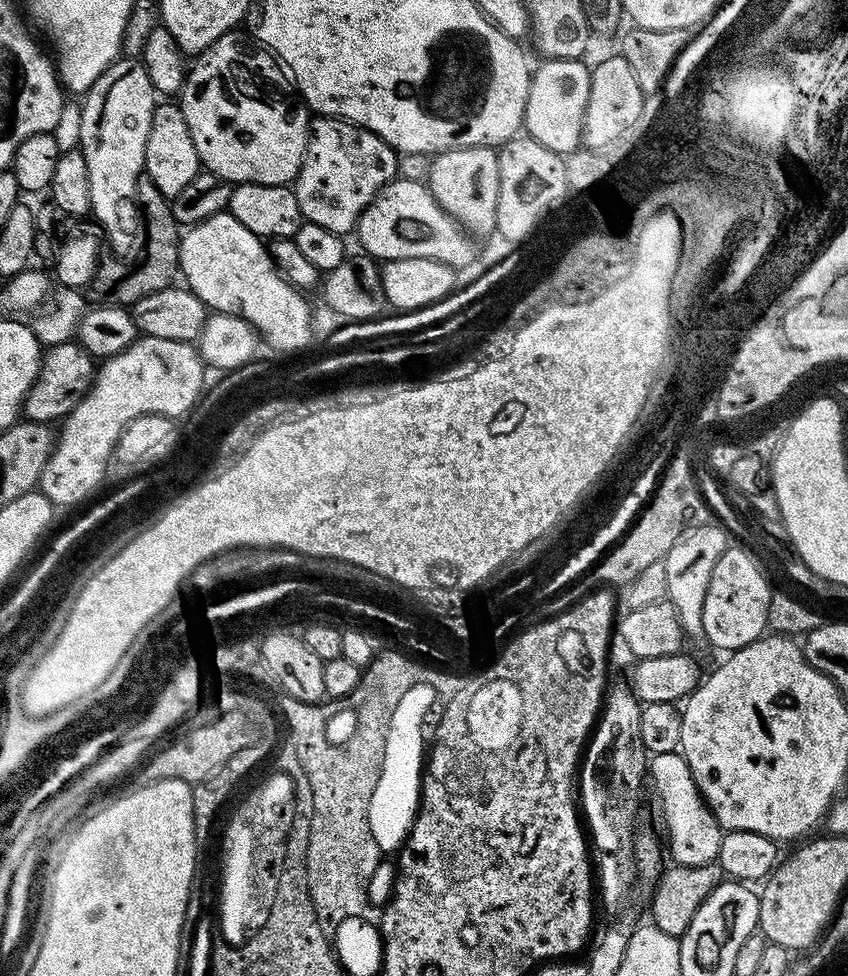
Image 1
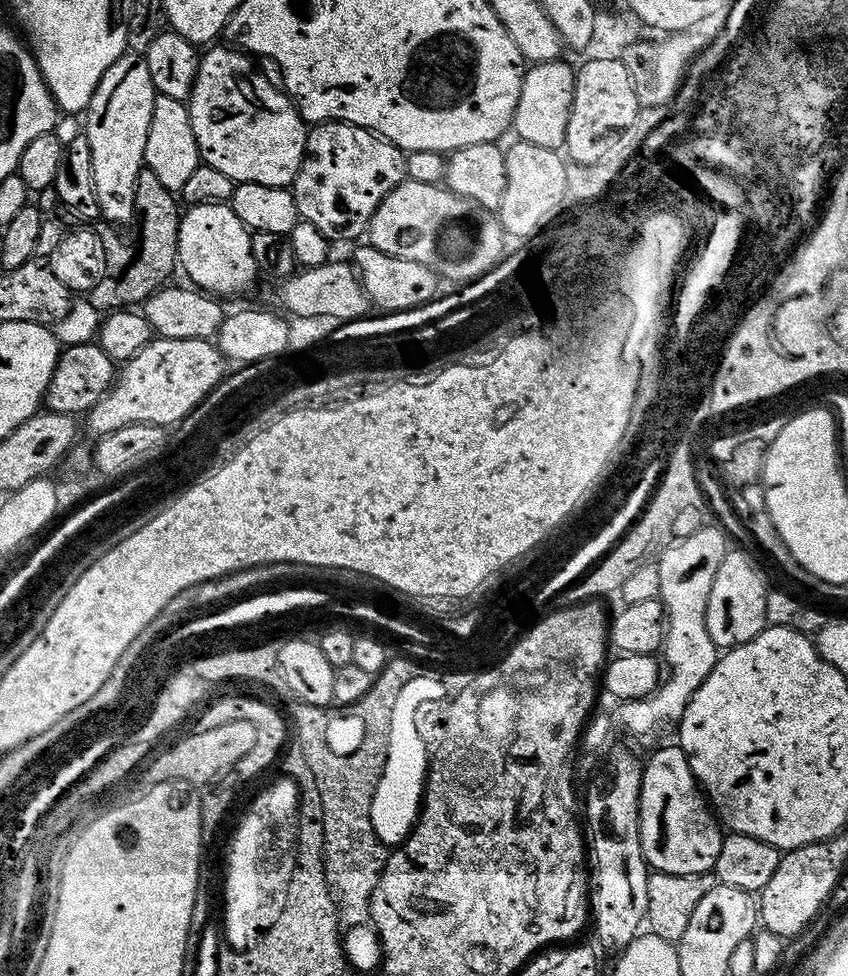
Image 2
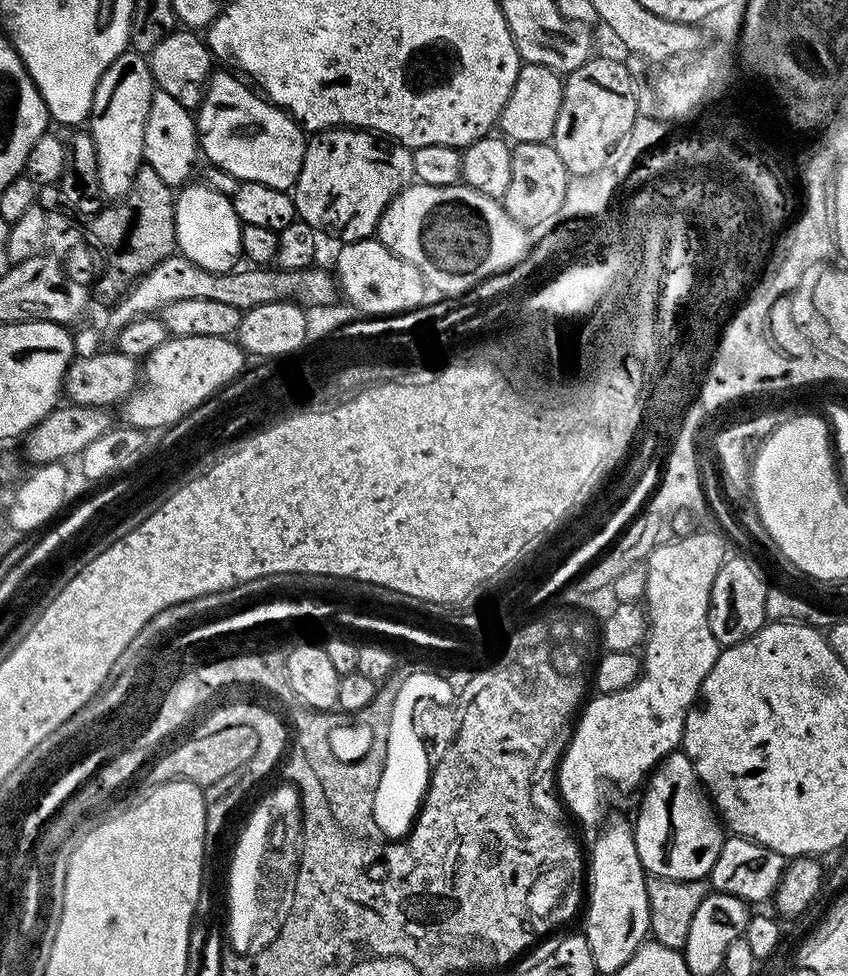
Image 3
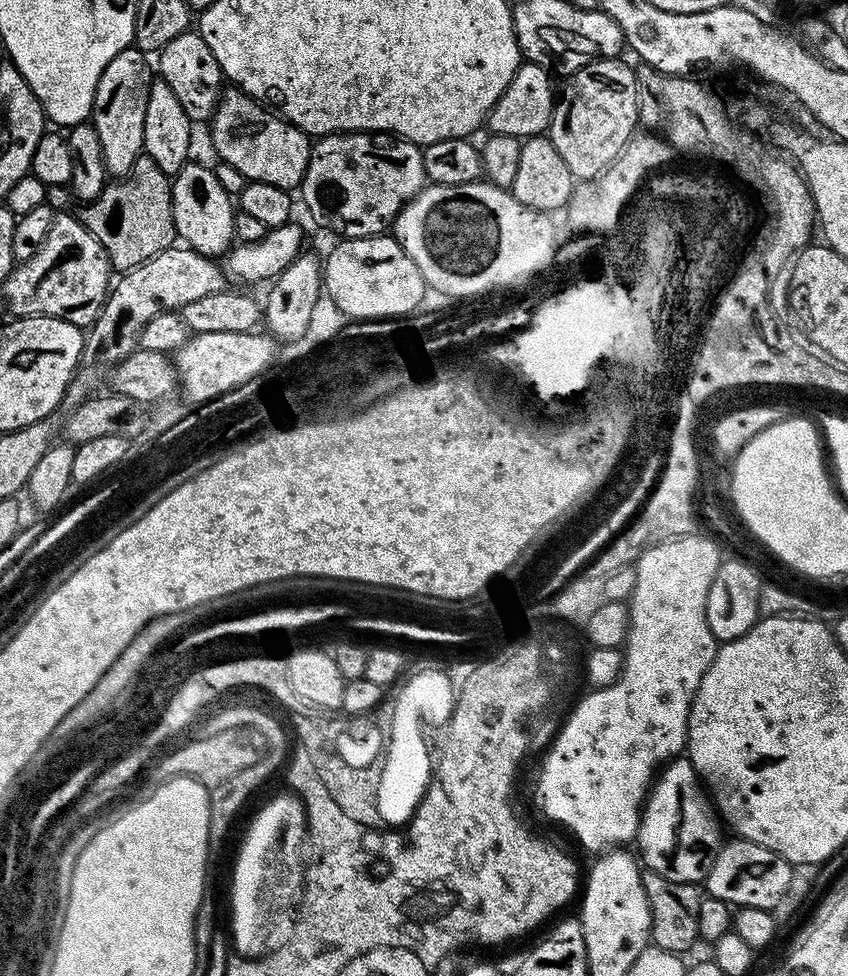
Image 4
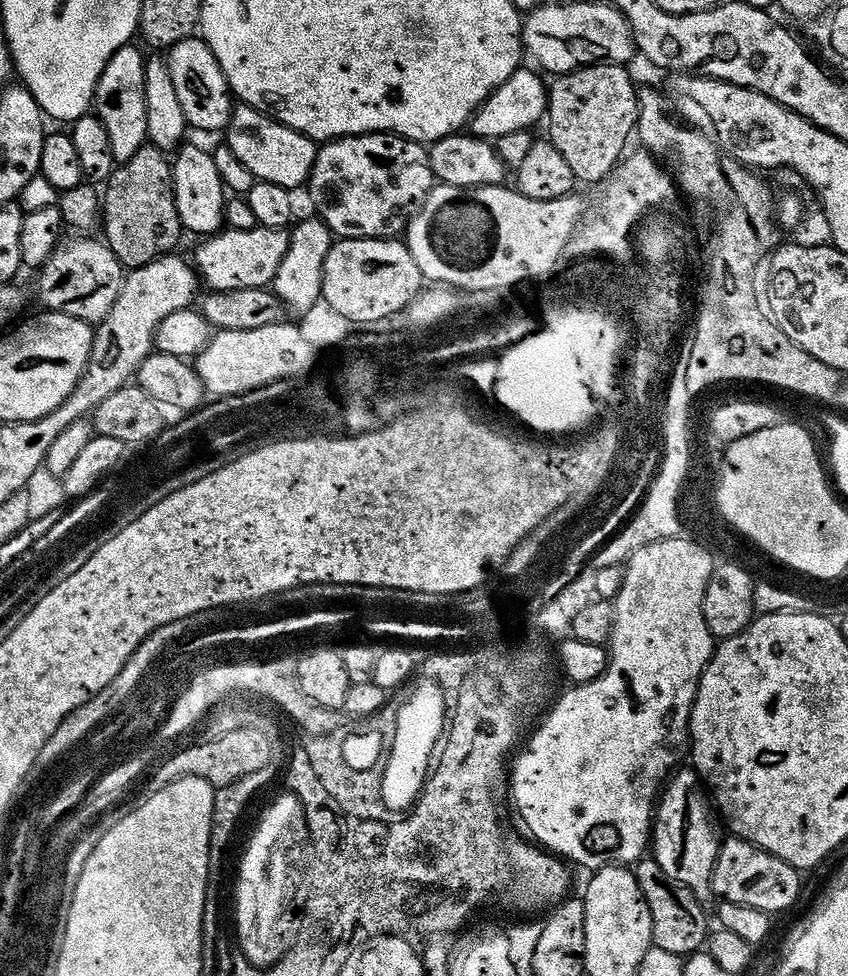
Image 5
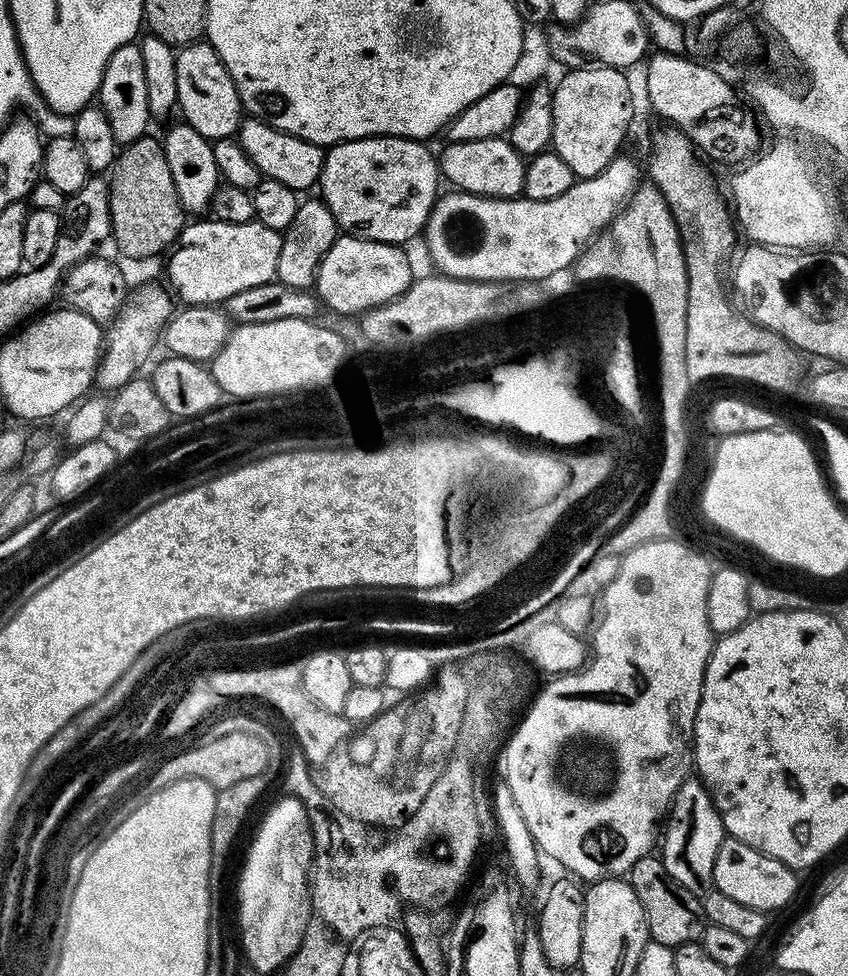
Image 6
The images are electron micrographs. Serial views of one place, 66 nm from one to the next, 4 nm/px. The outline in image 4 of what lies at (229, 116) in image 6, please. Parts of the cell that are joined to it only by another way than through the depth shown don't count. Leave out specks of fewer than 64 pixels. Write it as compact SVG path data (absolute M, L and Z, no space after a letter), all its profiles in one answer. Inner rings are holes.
M189 30L178 34L174 42L166 42L166 46L158 53L158 59L160 59L159 79L164 80L166 86L170 86L170 90L174 90L178 102L182 102L182 110L186 110L186 114L193 122L211 121L213 112L220 105L226 81L224 71L218 66L218 58L214 58L210 46L202 42L199 31Z

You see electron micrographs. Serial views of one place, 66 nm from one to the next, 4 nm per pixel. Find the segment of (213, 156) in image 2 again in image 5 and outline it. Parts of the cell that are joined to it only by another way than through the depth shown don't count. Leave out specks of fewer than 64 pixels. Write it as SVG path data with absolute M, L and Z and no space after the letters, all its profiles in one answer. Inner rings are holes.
M237 103L233 107L226 135L226 143L234 158L238 158L238 162L242 162L242 166L246 166L246 170L250 170L250 174L254 174L257 180L274 182L283 188L296 190L299 184L301 187L307 181L314 166L317 141L286 126L281 120L273 120L267 112L251 108L249 104Z

